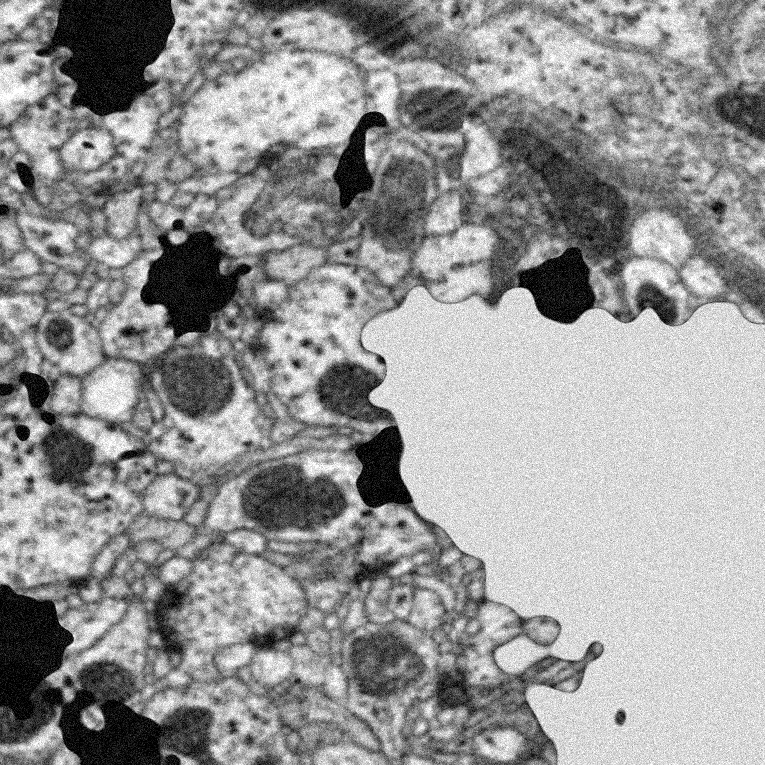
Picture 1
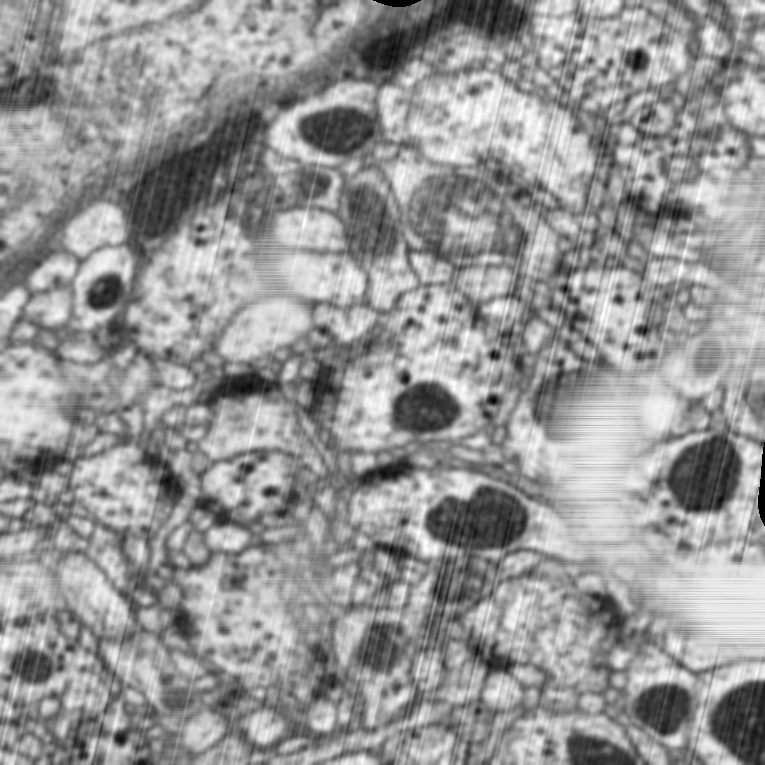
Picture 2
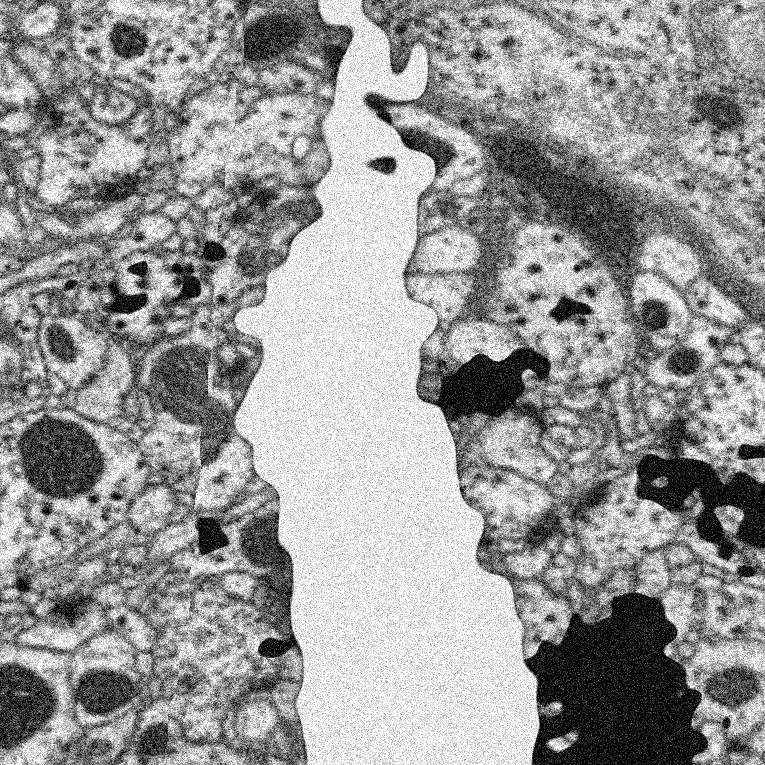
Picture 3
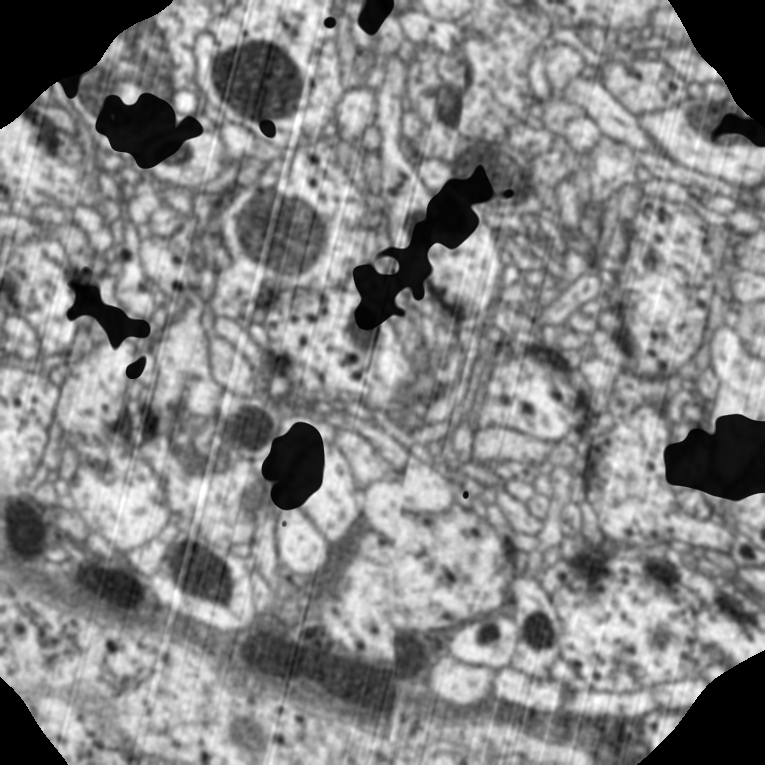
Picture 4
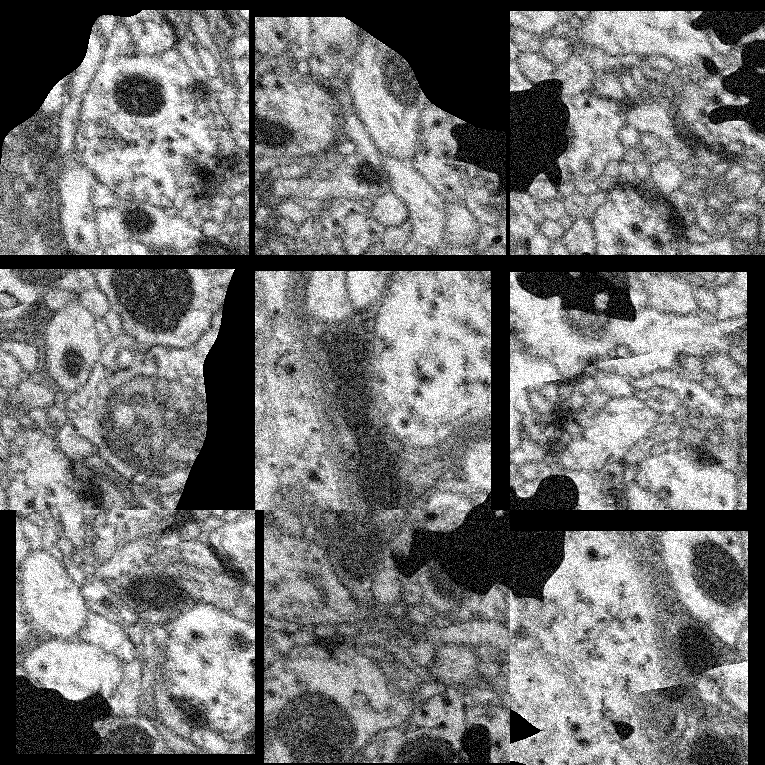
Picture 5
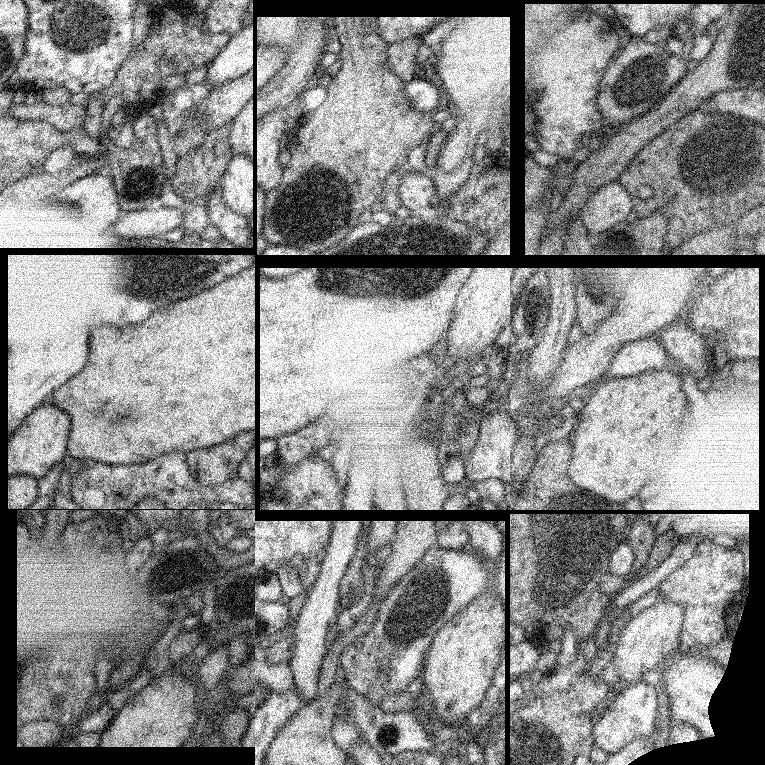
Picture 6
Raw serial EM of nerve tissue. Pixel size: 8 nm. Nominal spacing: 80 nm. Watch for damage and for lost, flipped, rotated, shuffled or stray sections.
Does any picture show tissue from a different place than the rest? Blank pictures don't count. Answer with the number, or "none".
6

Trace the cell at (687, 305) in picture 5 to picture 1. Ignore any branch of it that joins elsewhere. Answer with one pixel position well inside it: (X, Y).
(293, 265)

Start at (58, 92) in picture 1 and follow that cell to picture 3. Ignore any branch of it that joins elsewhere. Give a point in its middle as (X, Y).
(7, 82)

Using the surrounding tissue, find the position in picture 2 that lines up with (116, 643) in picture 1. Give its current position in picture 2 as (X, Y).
(652, 661)

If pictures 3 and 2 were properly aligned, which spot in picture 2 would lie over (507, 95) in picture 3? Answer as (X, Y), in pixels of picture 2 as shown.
(254, 74)

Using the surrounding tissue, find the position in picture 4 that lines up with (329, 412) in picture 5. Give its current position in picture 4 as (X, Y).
(345, 703)

